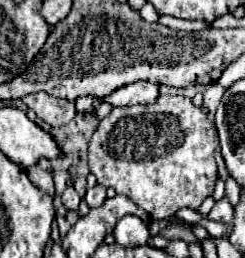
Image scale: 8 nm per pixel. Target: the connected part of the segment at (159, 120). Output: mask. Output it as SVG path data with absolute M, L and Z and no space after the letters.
M159 96L153 104L145 106L117 106L99 122L89 140L89 168L101 186L115 188L117 194L125 194L151 218L167 220L179 208L199 208L201 202L213 194L217 180L217 164L213 152L217 148L217 142L215 124L207 118L207 112L203 108L197 108L191 102L191 98Z

